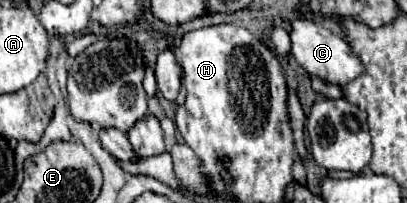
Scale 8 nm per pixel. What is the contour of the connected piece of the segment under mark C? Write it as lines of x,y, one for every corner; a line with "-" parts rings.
307,18
291,20
289,34
291,34
291,44
293,44
291,54
309,74
315,74
315,76
323,78
325,82
339,86
339,84
351,82
353,78
357,78
363,72
363,64
359,64
357,56
349,50
347,42
343,42
339,36
335,36
333,32
329,32
315,20
307,20

